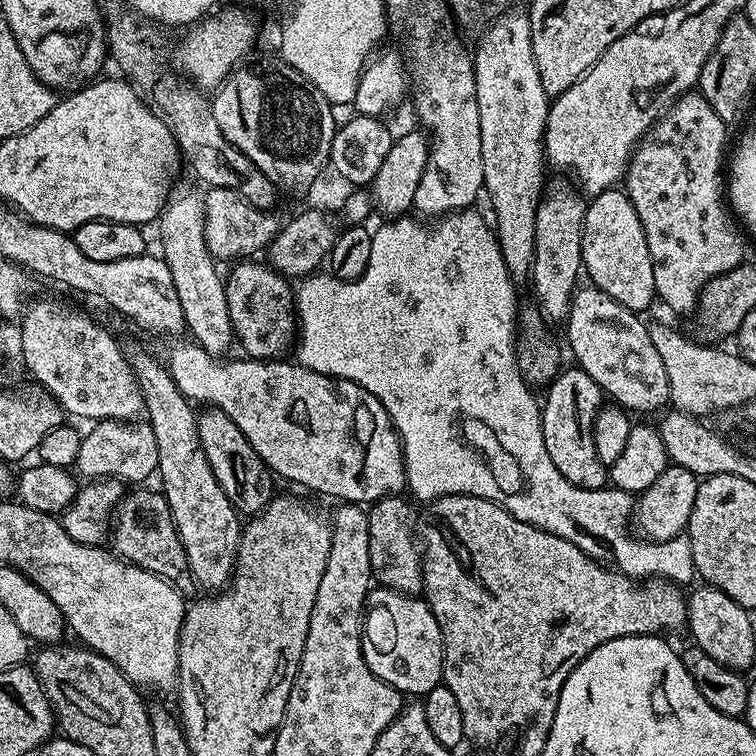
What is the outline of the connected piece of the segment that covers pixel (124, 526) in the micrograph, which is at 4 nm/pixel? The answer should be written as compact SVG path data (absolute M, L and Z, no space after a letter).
M140 486L129 491L116 508L114 523L110 528L110 541L112 540L113 544L111 547L120 559L128 561L129 564L137 564L142 570L150 570L161 576L163 580L173 581L176 587L185 594L191 593L190 590L194 588L194 581L188 572L186 550L182 550L182 542L178 538L178 530L174 526L174 518L170 514L170 506L166 502L163 491L151 492L150 489L144 487L148 486Z

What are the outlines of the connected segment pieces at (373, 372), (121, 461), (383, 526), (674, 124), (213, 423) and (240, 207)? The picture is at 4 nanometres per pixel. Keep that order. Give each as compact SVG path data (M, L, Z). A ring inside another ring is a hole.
M461 210L458 212L449 212L447 216L439 217L435 221L436 224L433 228L427 228L424 223L419 219L408 220L409 218L396 218L391 222L384 222L380 229L375 229L372 232L372 245L370 246L370 262L366 266L366 270L362 275L357 278L357 280L339 280L334 274L327 274L328 276L320 276L321 274L313 274L310 276L303 277L299 281L300 289L295 289L294 292L294 303L296 305L296 315L298 317L298 339L294 344L294 356L295 363L301 364L303 368L309 368L314 370L318 374L326 374L327 376L333 376L334 378L342 378L343 380L349 380L354 382L358 386L362 386L362 390L366 390L370 394L374 394L374 398L378 398L378 402L382 402L382 406L386 410L386 414L392 420L392 425L396 428L396 433L400 436L400 445L404 451L404 469L406 470L406 488L410 493L413 492L418 499L424 500L423 502L431 502L434 500L440 500L443 496L477 496L478 498L486 498L490 502L495 504L500 504L508 513L514 518L518 518L522 522L526 522L530 526L535 528L541 528L546 530L550 534L554 534L558 538L566 538L566 542L574 542L574 546L578 546L578 550L582 550L587 554L587 556L592 557L593 560L599 560L601 562L611 562L623 575L630 576L633 578L659 578L661 580L671 580L681 586L688 586L693 583L696 576L696 567L694 566L694 558L692 557L692 547L688 541L687 535L681 534L670 538L669 540L646 540L643 538L634 537L628 533L628 524L630 528L630 521L634 516L634 496L633 493L627 492L626 490L618 490L611 486L605 486L603 488L579 488L570 483L566 478L562 478L562 474L558 470L558 466L554 466L554 462L550 459L550 454L546 454L546 438L542 438L542 418L540 413L542 411L541 401L538 396L535 396L533 389L530 387L527 380L525 380L523 374L520 373L520 367L516 361L516 346L514 343L514 317L518 312L518 303L516 304L516 292L512 287L514 287L514 281L512 275L508 273L508 267L504 264L504 259L500 253L500 247L496 241L496 233L488 224L483 220L482 217L476 213L476 210Z
M98 420L89 432L80 437L78 458L74 468L81 477L89 481L115 478L136 486L158 469L158 442L154 442L154 430L146 422L122 420ZM140 480L140 481L139 481ZM132 483L132 484L131 484Z
M403 495L383 496L367 509L368 533L370 534L370 566L373 581L381 588L388 588L392 592L400 592L404 596L420 596L424 590L424 566L422 563L422 549L414 535L414 528L408 525L412 516L412 508L404 501Z
M689 90L641 138L628 163L628 171L624 173L623 187L642 222L646 246L650 246L656 295L659 303L664 303L672 312L691 313L706 284L736 268L745 259L744 240L736 229L737 221L730 218L726 188L722 183L722 169L726 164L724 143L728 140L724 128L727 128L726 122L716 113L714 106L706 102L700 91Z
M208 408L199 413L198 424L199 441L206 453L206 460L214 472L215 480L222 486L223 492L237 513L242 516L253 516L260 512L272 499L274 481L271 469L258 457L257 451L247 442L238 426L231 421L230 416L217 408Z
M208 188L202 196L204 202L204 237L206 238L206 246L210 250L210 254L217 261L236 262L241 258L252 258L255 252L263 253L268 245L272 243L276 233L280 231L281 221L276 221L271 211L263 208L255 208L250 206L240 197L240 193L234 188Z

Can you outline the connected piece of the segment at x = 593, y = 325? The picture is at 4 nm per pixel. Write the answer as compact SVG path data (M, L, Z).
M595 286L577 287L572 293L572 302L568 305L568 344L576 355L575 363L594 382L598 382L601 392L609 401L615 402L629 413L656 412L663 404L669 403L670 378L666 378L666 366L662 362L662 354L654 346L654 342L648 333L649 325L643 324L637 313L631 312L626 306L614 302L610 294Z

